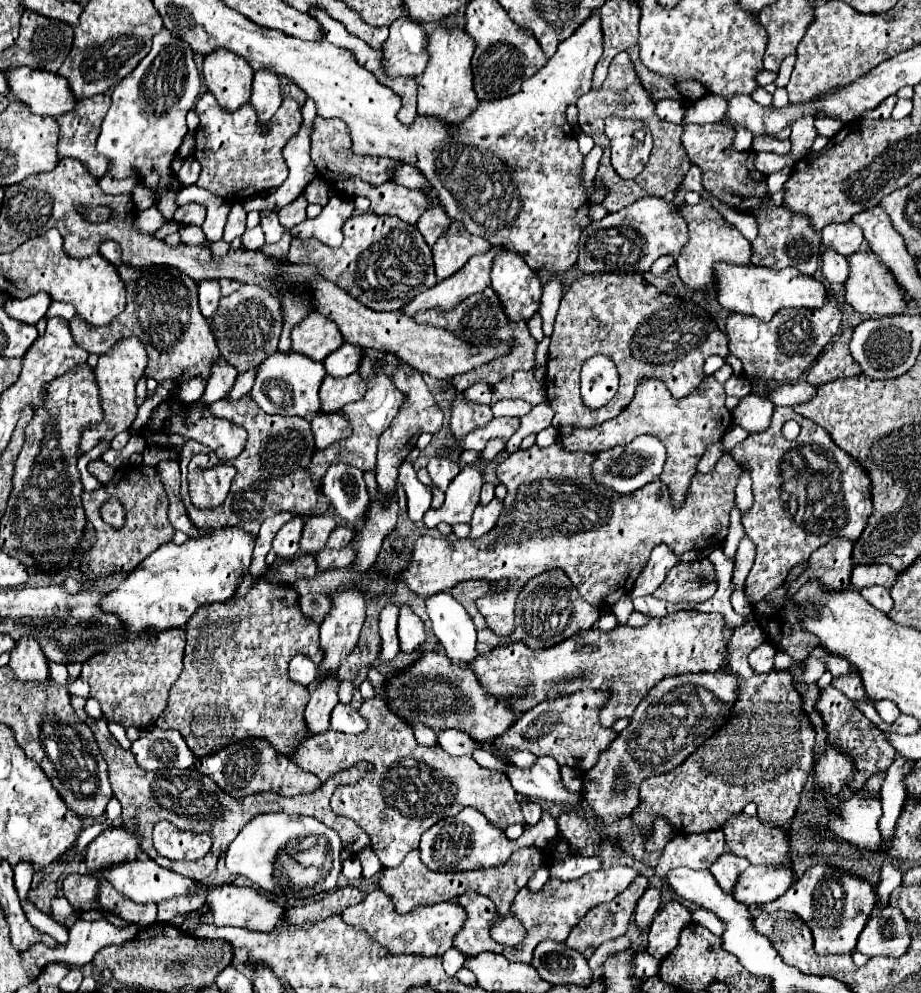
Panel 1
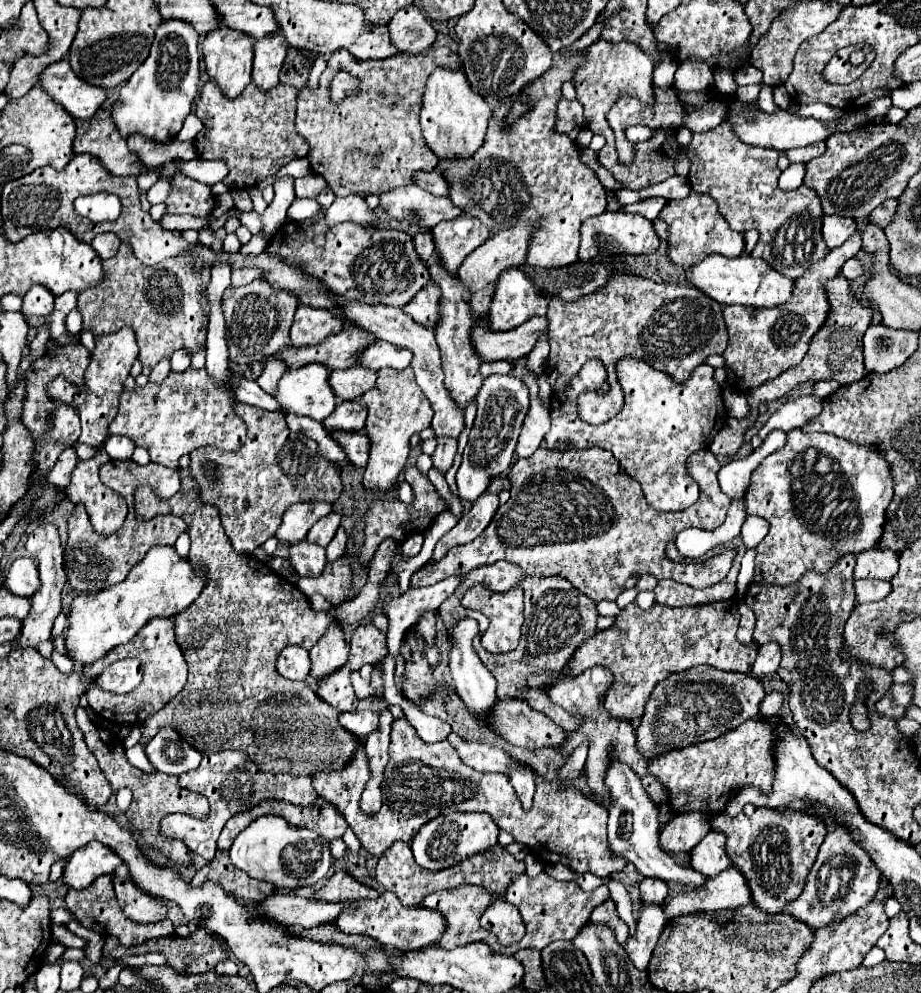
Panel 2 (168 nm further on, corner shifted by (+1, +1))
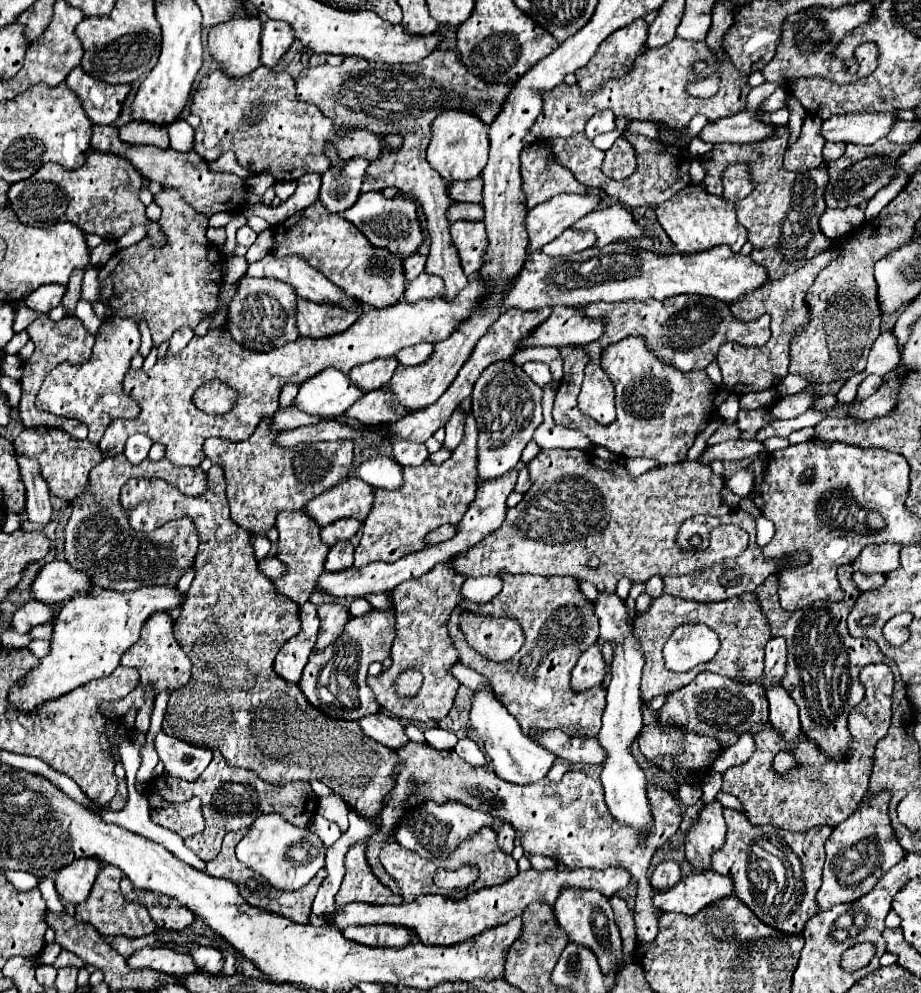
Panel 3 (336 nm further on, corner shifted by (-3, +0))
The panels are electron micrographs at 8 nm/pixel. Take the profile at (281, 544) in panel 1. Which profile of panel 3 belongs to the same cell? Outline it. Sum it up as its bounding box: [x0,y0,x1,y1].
[303,478,373,528]

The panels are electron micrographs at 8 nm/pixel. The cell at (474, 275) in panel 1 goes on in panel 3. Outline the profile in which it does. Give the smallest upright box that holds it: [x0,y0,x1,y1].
[525,194,599,254]

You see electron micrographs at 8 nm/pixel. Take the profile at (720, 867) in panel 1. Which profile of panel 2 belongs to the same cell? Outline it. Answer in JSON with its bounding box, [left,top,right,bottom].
[691,831,731,877]

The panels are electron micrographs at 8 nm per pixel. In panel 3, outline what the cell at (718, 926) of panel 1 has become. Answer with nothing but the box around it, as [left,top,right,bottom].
[817,792,903,910]

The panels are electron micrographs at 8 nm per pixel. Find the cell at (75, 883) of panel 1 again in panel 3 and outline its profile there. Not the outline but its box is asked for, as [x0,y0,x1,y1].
[77,866,157,940]

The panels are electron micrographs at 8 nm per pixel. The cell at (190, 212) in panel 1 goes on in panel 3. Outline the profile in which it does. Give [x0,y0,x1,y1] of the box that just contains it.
[91,124,245,218]

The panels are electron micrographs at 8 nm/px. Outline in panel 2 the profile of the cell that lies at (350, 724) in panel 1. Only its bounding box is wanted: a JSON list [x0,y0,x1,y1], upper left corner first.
[339,709,379,737]

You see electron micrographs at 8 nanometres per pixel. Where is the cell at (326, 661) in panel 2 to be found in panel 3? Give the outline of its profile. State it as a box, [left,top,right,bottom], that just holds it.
[315,604,349,650]

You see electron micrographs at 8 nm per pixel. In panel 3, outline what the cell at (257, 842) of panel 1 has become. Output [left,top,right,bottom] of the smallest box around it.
[235,814,325,890]

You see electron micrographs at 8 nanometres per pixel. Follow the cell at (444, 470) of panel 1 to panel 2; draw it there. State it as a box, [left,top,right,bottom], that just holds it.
[431,437,457,473]

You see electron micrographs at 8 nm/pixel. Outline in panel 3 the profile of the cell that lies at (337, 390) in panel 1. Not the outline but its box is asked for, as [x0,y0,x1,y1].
[347,358,397,392]

